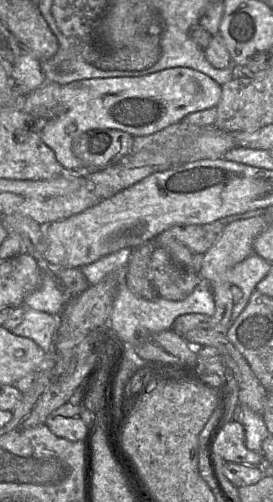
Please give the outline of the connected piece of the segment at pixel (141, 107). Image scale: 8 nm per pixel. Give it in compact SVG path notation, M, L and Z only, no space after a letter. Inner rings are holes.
M187 67L164 69L141 77L84 79L61 87L60 102L65 106L62 115L44 120L40 124L40 137L50 147L69 173L84 173L84 163L72 151L72 144L81 134L93 129L116 129L132 136L146 136L182 121L190 113L217 107L222 87L209 76Z

